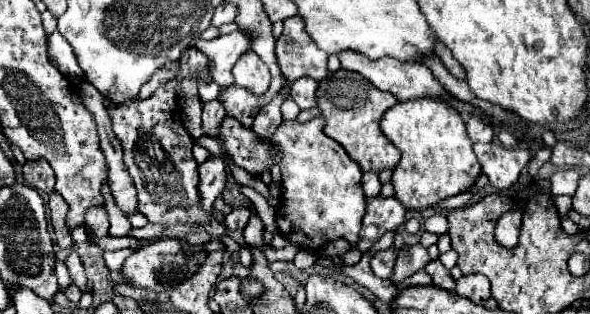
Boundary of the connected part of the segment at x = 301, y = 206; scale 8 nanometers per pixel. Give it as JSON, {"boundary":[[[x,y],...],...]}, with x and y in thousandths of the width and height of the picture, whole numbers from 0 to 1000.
{"boundary":[[[536,373],[519,392],[505,385],[478,385],[468,424],[458,436],[458,475],[464,487],[468,519],[478,545],[478,627],[468,666],[468,717],[471,736],[498,780],[512,793],[542,799],[549,780],[586,761],[603,780],[610,768],[610,710],[617,691],[620,627],[614,615],[614,538],[590,500],[590,487],[559,436],[553,436],[546,411],[546,373]]]}

